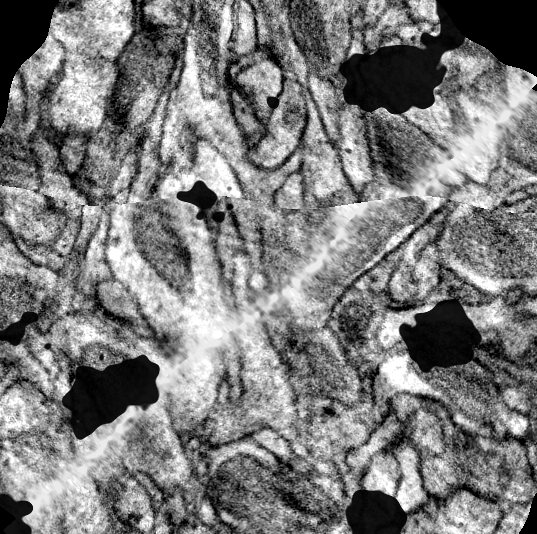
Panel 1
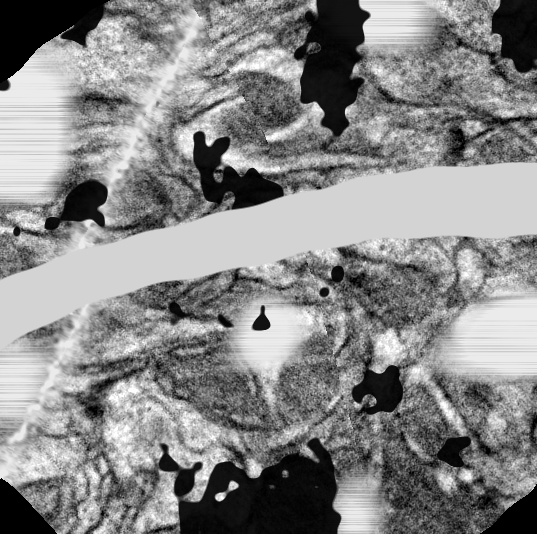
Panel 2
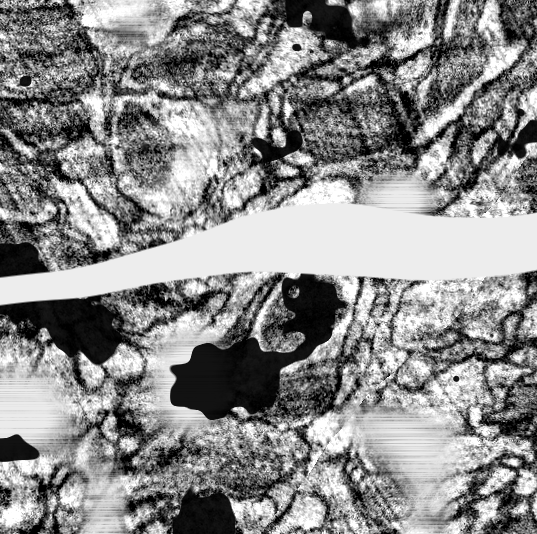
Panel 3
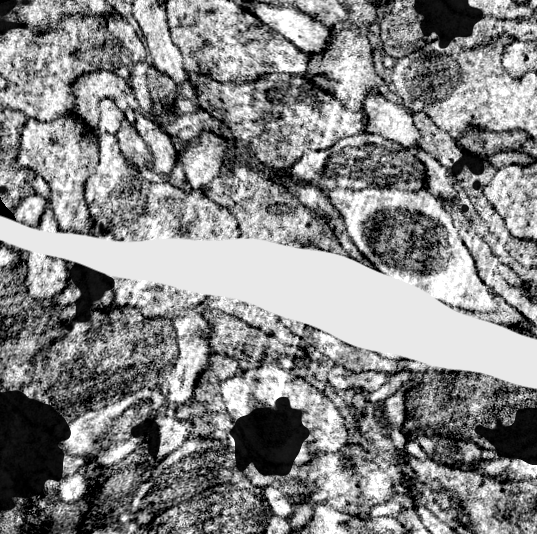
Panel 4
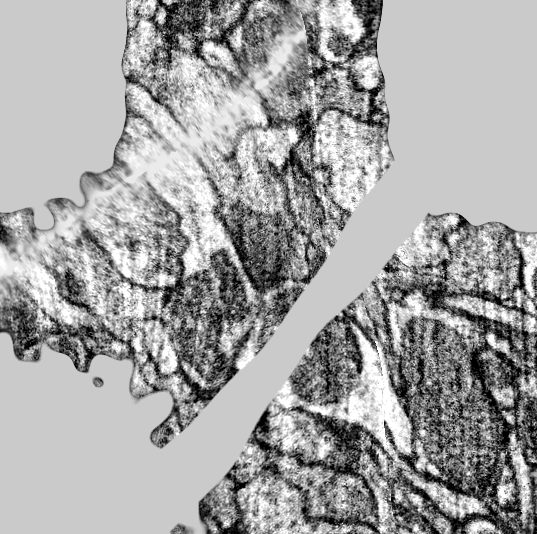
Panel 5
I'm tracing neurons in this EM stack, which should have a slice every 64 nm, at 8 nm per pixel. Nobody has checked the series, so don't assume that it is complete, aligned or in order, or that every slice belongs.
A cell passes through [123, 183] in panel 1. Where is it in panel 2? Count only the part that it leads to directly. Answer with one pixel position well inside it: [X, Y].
[126, 56]

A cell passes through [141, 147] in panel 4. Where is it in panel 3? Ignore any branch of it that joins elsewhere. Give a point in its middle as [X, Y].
[72, 494]

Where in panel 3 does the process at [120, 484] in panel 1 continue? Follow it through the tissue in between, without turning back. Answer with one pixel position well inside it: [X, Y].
[140, 514]

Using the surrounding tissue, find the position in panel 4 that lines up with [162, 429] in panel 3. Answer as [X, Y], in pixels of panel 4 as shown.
[227, 161]

